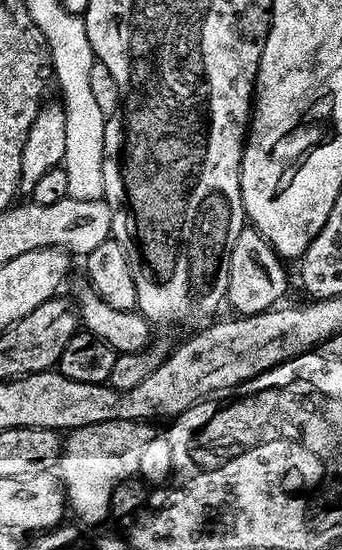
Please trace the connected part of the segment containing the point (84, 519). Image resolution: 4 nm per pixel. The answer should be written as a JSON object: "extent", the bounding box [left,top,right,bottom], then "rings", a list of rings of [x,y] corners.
{"extent":[53,414,169,530],"rings":[[[163,414],[118,416],[58,429],[59,442],[53,446],[53,464],[67,487],[67,503],[74,523],[96,530],[110,529],[111,510],[119,486],[130,476],[131,479],[138,477],[145,450],[164,439],[168,432],[169,420]]]}

